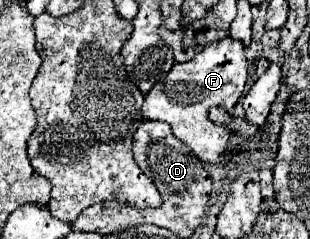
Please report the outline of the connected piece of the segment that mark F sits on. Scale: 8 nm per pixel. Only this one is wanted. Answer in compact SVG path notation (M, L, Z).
M230 36L208 44L188 62L176 62L170 72L156 84L144 98L142 116L146 120L158 120L172 126L176 138L180 138L200 162L218 162L232 136L224 124L212 124L208 118L210 108L224 108L230 112L242 96L248 78L248 60L244 56L244 44Z

